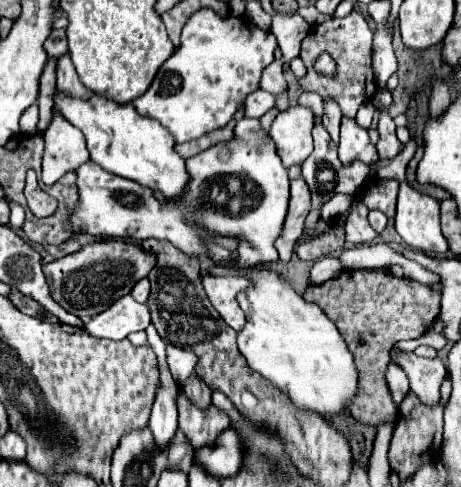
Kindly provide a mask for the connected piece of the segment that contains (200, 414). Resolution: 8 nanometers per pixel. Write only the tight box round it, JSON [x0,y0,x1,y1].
[178,393,231,449]

